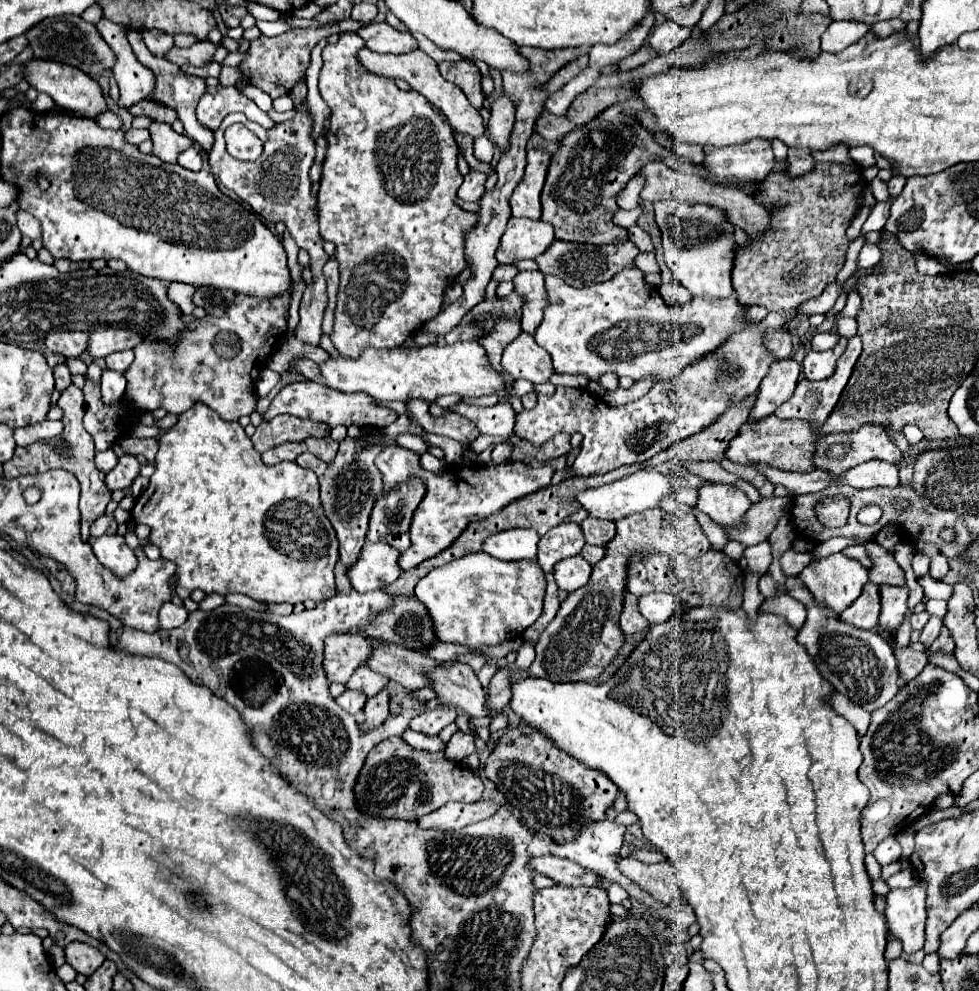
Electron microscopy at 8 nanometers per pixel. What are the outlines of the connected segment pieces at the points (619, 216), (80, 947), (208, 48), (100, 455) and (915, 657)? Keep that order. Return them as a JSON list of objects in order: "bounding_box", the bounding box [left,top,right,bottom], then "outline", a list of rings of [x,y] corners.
[{"bounding_box":[613,205,643,229],"outline":[[[637,205],[637,207],[631,209],[631,211],[623,211],[623,209],[619,209],[619,211],[615,213],[613,221],[615,221],[615,225],[621,225],[621,227],[629,229],[631,225],[637,223],[637,219],[641,217],[641,213],[643,213],[643,205]]]},{"bounding_box":[65,941,105,975],"outline":[[[75,941],[75,943],[69,943],[65,947],[65,959],[67,963],[71,963],[77,973],[81,975],[93,975],[97,971],[97,967],[101,967],[101,963],[105,961],[105,957],[101,955],[99,949],[87,945],[87,943],[81,943],[81,941]]]},{"bounding_box":[167,41,217,67],"outline":[[[197,41],[193,47],[189,49],[179,49],[179,47],[173,47],[167,55],[169,61],[177,63],[177,65],[193,65],[193,67],[203,67],[203,65],[209,65],[213,61],[213,55],[215,55],[217,47],[209,41]]]},{"bounding_box":[95,449,117,471],"outline":[[[107,449],[107,451],[97,451],[95,453],[95,465],[101,469],[101,471],[111,471],[115,465],[117,465],[117,455],[113,449]]]},{"bounding_box":[877,627,927,681],"outline":[[[877,627],[877,633],[883,635],[889,643],[891,643],[891,649],[895,651],[895,659],[897,659],[897,669],[899,669],[899,675],[903,681],[911,681],[915,679],[923,667],[927,665],[927,653],[917,653],[913,651],[909,645],[907,647],[897,647],[895,643],[895,633],[893,631],[883,631],[881,627]]]}]

